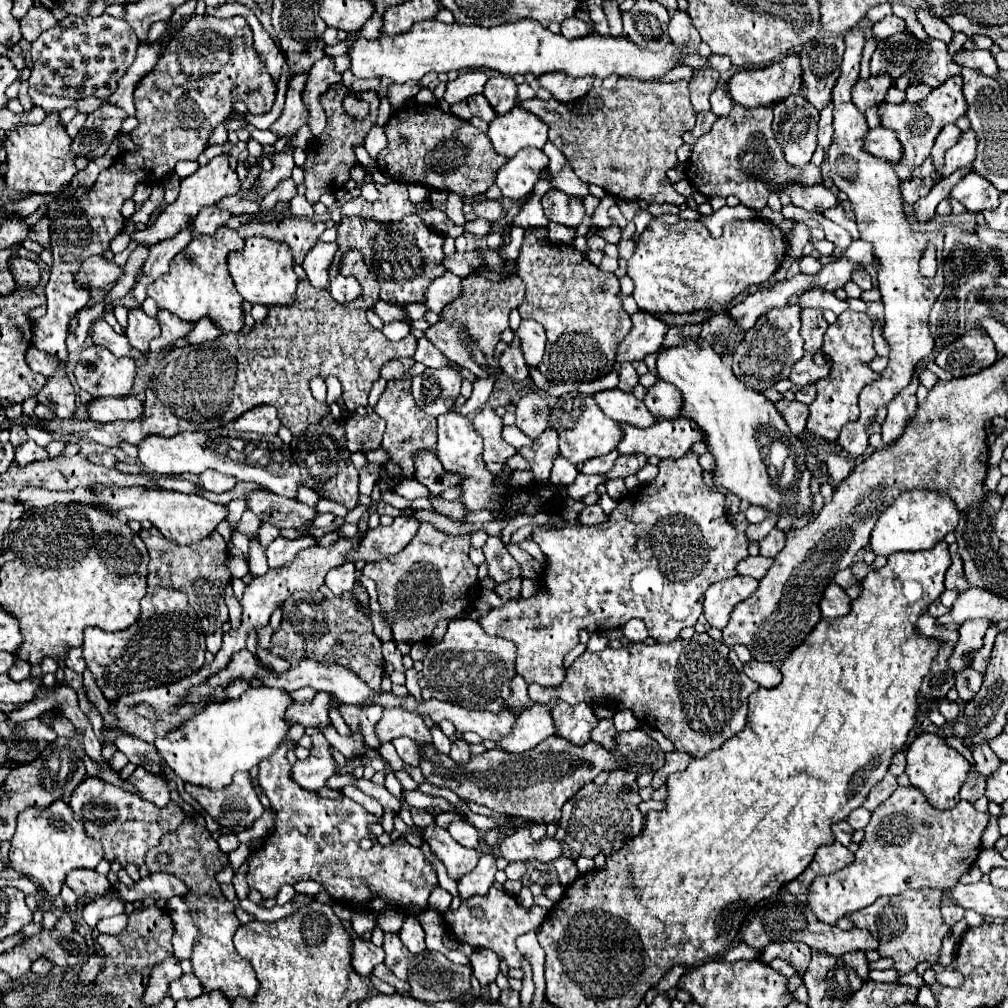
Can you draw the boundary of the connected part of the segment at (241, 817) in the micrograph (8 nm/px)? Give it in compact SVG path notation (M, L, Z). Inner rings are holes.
M237 772L227 788L215 792L193 784L185 784L185 790L221 826L249 826L263 814L259 794L251 784L249 772Z

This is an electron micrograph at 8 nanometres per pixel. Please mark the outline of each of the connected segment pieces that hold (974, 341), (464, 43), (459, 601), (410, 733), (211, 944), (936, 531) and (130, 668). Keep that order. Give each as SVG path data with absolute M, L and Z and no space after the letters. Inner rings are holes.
M971 328L955 344L949 344L947 348L941 348L935 354L935 362L951 372L955 378L969 376L975 372L981 372L983 368L989 368L997 360L997 348L991 336L983 330Z
M423 20L401 36L381 36L377 40L359 38L349 50L351 70L357 78L387 76L397 84L403 84L407 80L421 80L427 72L439 74L481 66L497 70L505 76L541 76L547 72L563 72L571 78L607 78L611 74L617 74L619 78L657 80L667 76L675 66L681 66L685 54L687 48L679 50L679 46L673 42L669 42L663 52L651 52L647 48L635 46L633 40L627 40L627 36L603 36L599 32L567 40L561 32L553 34L549 28L535 24L535 20L519 20L493 28Z
M423 522L417 536L395 556L387 560L367 562L363 575L376 583L381 610L393 628L393 640L425 642L433 636L441 620L451 620L467 614L473 600L479 598L477 566L469 560L471 534L451 536Z
M385 708L383 718L377 724L377 736L381 738L381 742L391 742L399 736L413 738L419 744L431 742L431 734L425 722L417 714L407 712L405 708Z
M201 812L187 814L183 824L175 832L169 832L167 836L163 836L159 846L155 846L147 852L145 864L147 864L149 872L159 870L159 872L173 874L179 880L187 882L187 886L189 886L187 896L181 896L181 898L185 902L193 902L189 906L191 906L191 916L193 916L193 922L197 926L199 936L193 944L191 964L193 964L193 974L199 978L203 990L205 992L219 990L227 996L227 1000L235 1000L237 996L253 1000L255 992L259 988L257 976L255 976L251 964L247 960L243 960L233 946L233 934L239 928L239 920L235 916L235 906L233 906L233 902L229 902L221 894L221 888L215 882L215 874L219 870L223 870L229 864L229 860L227 860L227 854L221 852L217 840L207 830L203 814ZM159 852L171 854L173 860L169 866L165 866L165 868L157 866L157 854Z
M921 490L903 492L889 508L883 510L883 516L879 516L869 546L875 556L889 556L901 550L929 550L941 542L947 532L953 532L957 528L957 522L959 510L947 496Z
M149 586L141 600L141 618L131 628L121 632L85 630L83 656L103 696L115 702L123 694L155 688L155 684L171 684L197 672L205 664L205 634L183 592Z

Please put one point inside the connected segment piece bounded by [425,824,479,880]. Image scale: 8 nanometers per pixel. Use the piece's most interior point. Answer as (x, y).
(458, 860)

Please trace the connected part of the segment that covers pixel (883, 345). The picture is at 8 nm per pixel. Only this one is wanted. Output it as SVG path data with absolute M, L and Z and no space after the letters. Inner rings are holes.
M873 317L870 318L873 322L872 337L874 339L874 349L876 351L876 354L882 357L886 357L890 352L890 347L882 336L882 330L878 322Z

